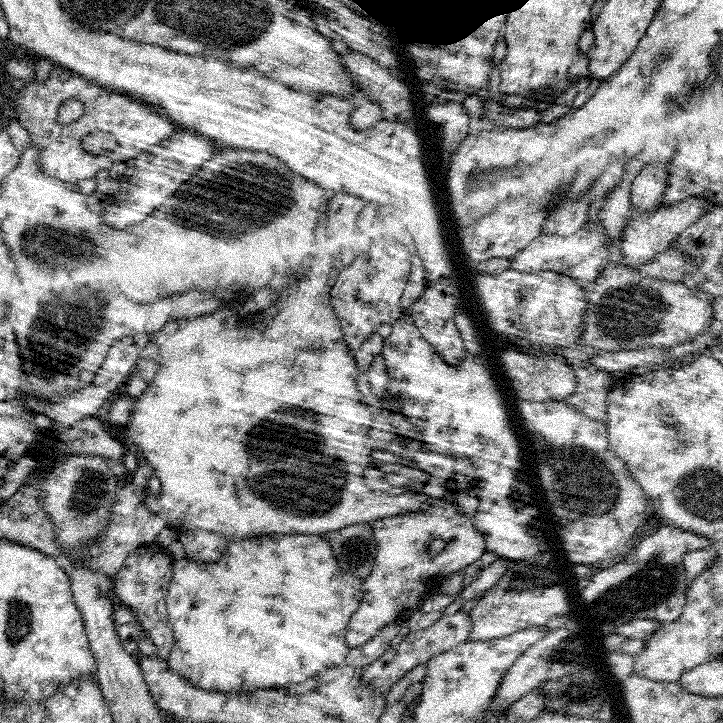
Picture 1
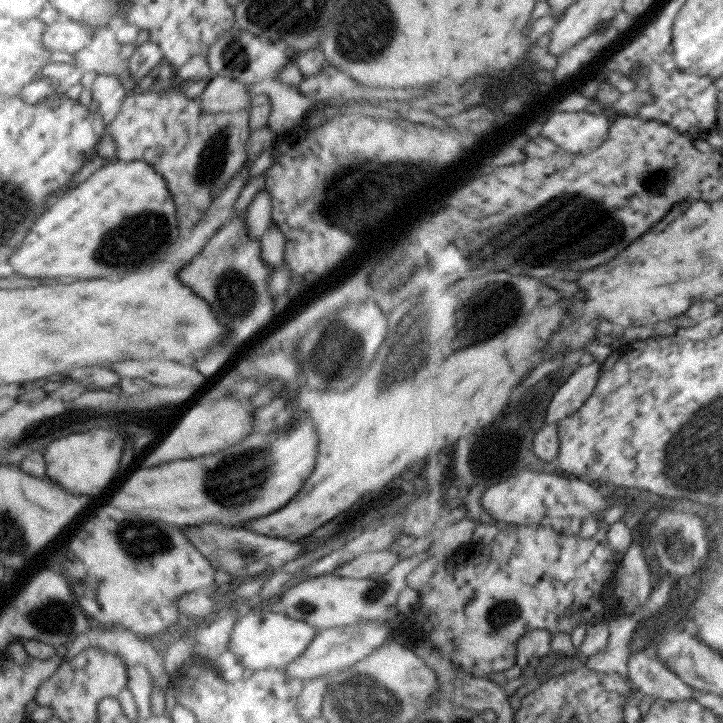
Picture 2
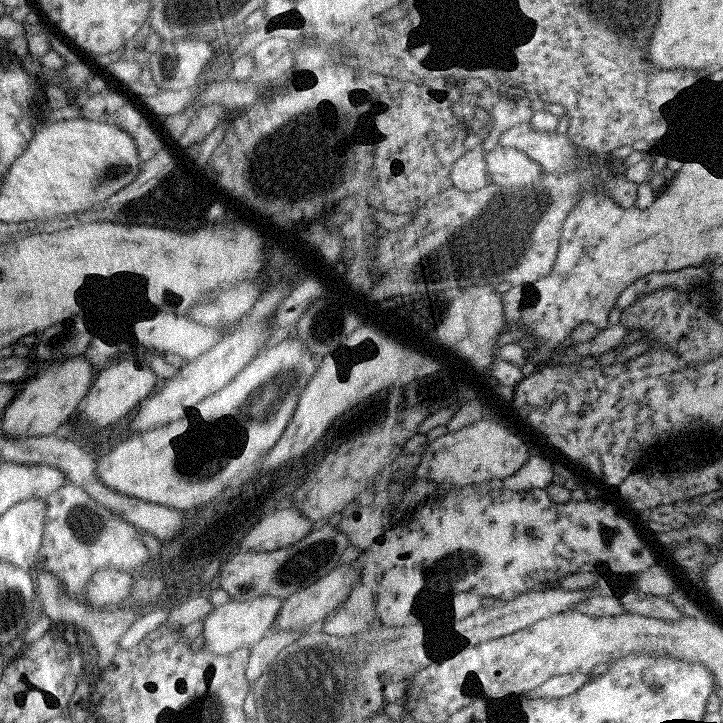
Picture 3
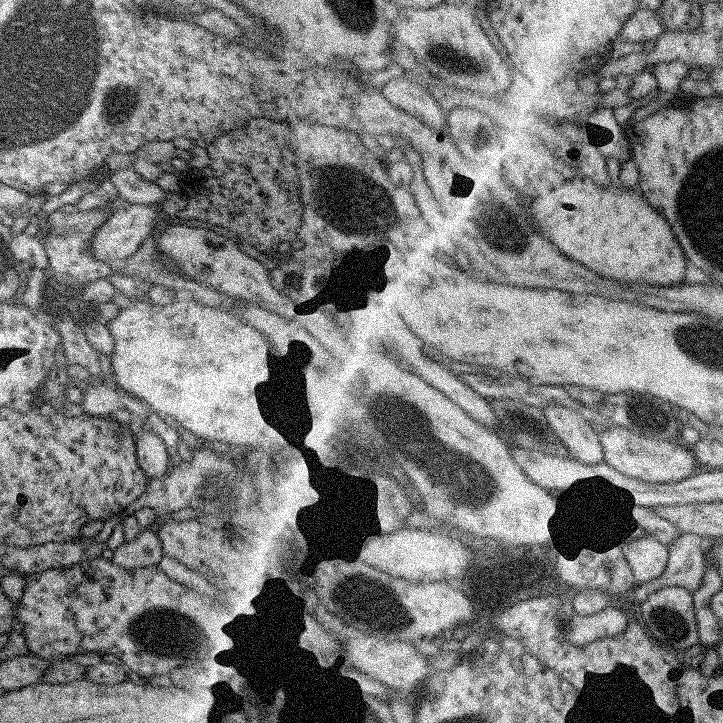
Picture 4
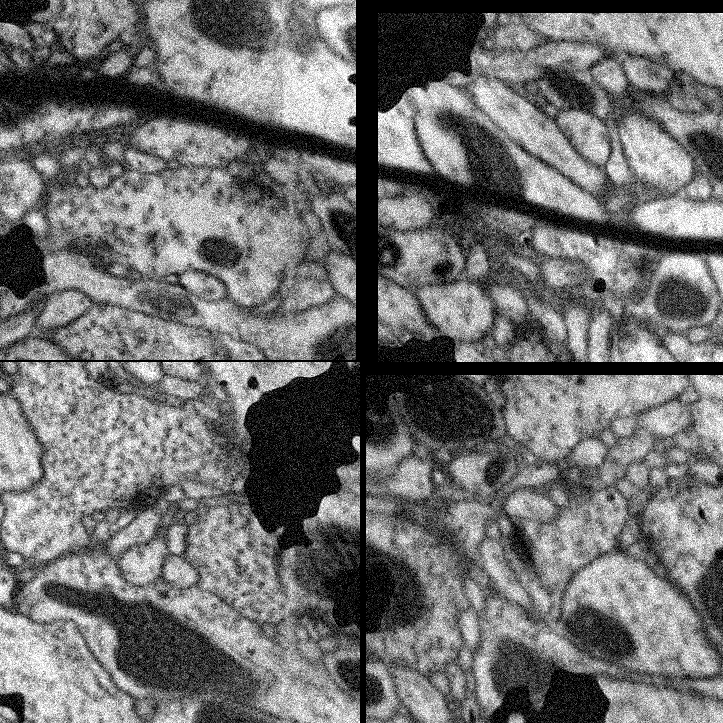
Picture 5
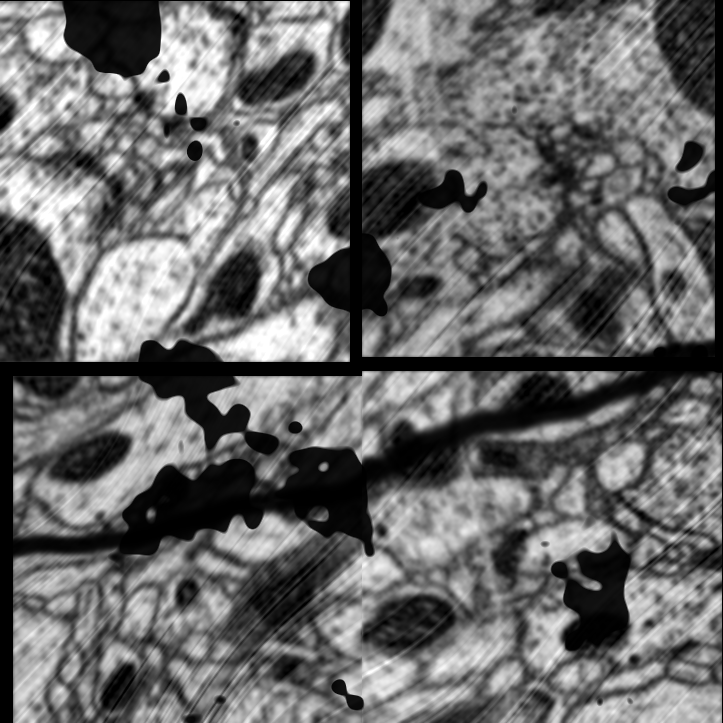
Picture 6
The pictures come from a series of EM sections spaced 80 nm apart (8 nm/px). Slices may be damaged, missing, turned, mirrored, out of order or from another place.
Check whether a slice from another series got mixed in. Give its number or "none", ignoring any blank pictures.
1

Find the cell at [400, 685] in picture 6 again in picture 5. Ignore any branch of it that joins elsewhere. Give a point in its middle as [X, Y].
[463, 311]

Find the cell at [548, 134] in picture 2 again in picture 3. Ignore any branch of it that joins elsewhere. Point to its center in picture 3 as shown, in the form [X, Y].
[507, 167]

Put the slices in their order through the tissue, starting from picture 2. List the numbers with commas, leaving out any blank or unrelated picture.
2, 5, 3, 6, 4

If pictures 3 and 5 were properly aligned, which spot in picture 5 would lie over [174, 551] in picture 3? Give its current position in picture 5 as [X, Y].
[513, 230]

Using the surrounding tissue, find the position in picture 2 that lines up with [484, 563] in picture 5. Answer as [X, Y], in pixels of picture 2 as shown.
[258, 159]

